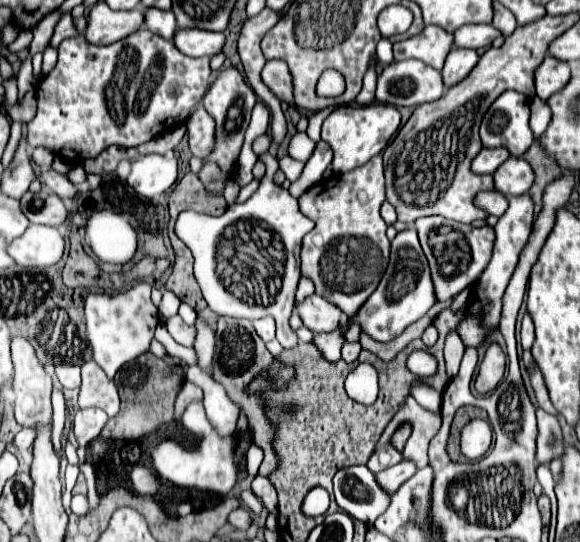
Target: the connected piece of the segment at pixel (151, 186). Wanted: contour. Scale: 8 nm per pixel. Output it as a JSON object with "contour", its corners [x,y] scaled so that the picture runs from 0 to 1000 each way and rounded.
{"contour":[[[252,284],[228,299],[228,317],[221,339],[248,365],[266,365],[283,358],[307,328],[303,288]]]}

